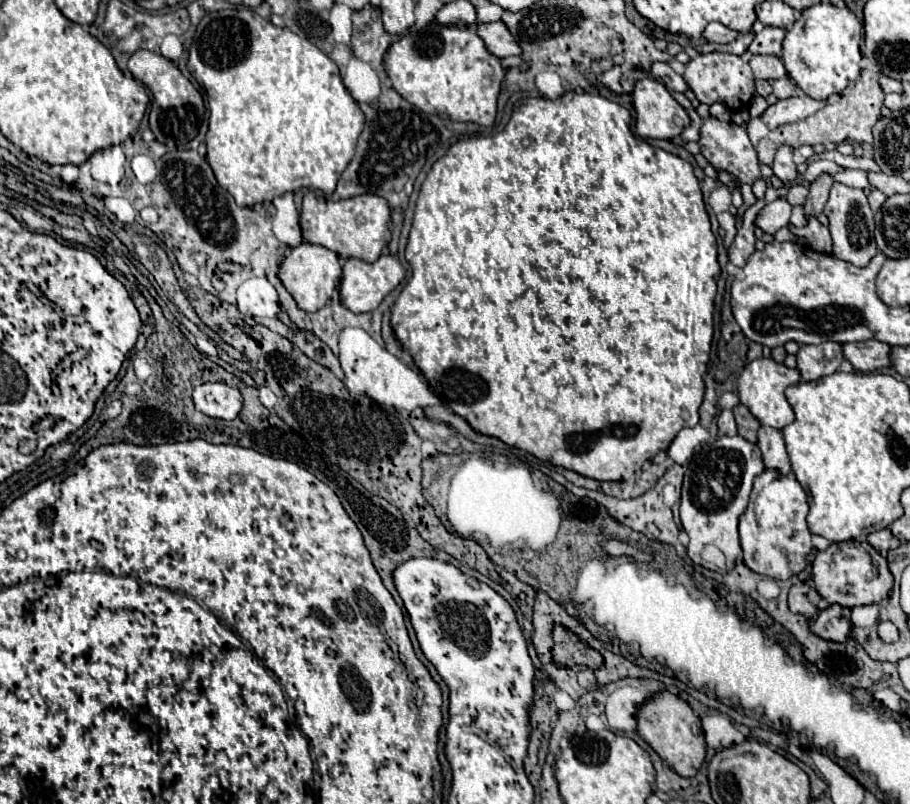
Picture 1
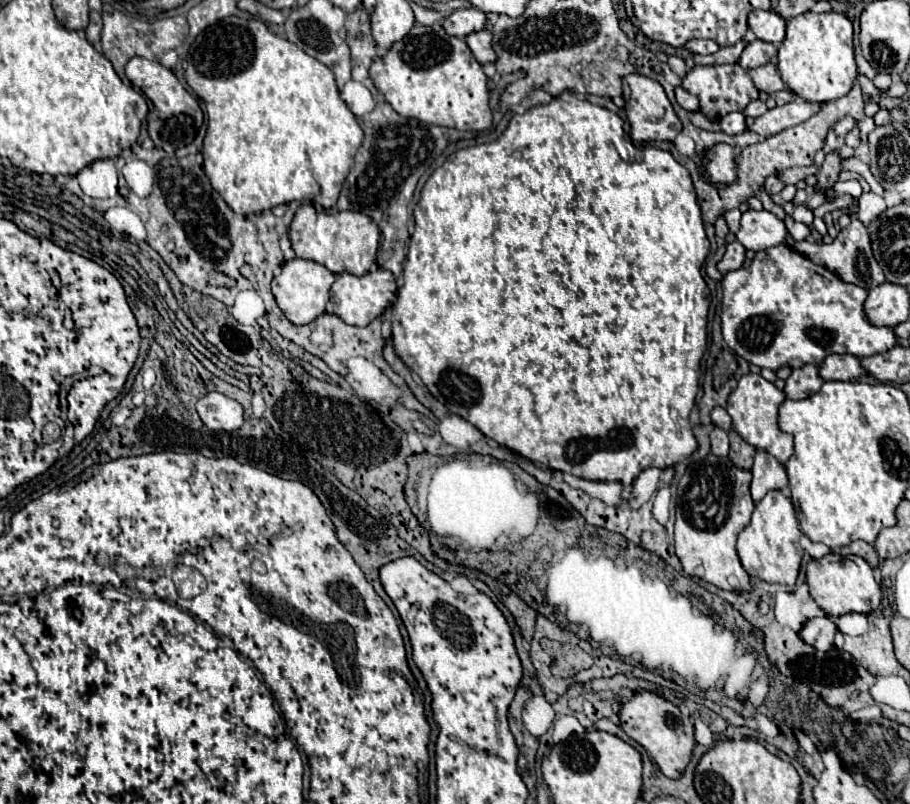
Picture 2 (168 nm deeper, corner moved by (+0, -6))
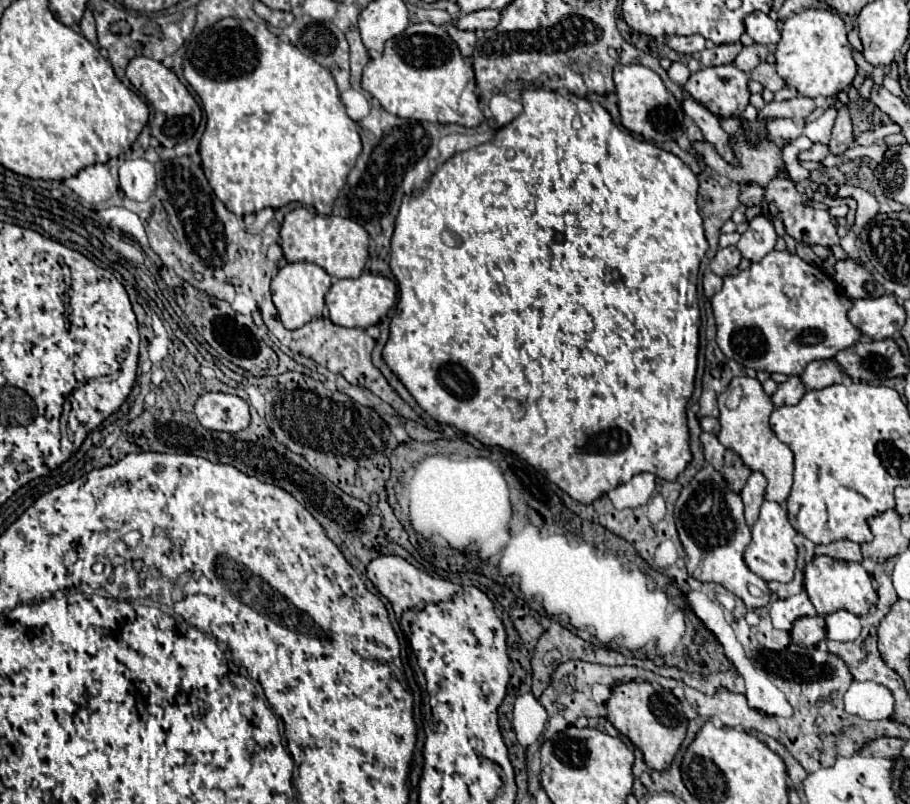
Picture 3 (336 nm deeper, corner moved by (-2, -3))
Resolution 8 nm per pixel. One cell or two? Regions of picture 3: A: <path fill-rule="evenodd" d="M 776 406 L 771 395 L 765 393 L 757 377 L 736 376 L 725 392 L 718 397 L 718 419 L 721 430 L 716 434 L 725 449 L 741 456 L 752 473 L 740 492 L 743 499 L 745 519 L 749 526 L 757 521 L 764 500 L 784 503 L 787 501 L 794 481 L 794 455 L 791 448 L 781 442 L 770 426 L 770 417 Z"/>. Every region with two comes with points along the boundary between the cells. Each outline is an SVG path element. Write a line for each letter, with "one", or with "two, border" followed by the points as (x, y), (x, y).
A: two, border (752, 471), (760, 471), (766, 477), (764, 499)

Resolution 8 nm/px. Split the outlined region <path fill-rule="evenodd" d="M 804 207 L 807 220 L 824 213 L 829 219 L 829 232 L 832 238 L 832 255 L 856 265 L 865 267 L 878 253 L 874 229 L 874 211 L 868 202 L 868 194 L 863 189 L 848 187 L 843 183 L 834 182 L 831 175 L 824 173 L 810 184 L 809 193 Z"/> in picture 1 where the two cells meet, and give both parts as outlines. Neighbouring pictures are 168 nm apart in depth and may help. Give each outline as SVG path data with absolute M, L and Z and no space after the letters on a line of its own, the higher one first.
M824 173L810 184L807 199L805 200L805 204L802 205L805 209L804 213L807 220L821 215L825 208L825 203L827 203L827 200L829 199L833 182L834 179L831 178L831 175Z
M833 182L829 199L825 203L824 213L829 219L829 232L832 238L832 255L856 265L865 267L878 253L874 229L874 211L868 202L868 194L863 189L848 187L843 183Z

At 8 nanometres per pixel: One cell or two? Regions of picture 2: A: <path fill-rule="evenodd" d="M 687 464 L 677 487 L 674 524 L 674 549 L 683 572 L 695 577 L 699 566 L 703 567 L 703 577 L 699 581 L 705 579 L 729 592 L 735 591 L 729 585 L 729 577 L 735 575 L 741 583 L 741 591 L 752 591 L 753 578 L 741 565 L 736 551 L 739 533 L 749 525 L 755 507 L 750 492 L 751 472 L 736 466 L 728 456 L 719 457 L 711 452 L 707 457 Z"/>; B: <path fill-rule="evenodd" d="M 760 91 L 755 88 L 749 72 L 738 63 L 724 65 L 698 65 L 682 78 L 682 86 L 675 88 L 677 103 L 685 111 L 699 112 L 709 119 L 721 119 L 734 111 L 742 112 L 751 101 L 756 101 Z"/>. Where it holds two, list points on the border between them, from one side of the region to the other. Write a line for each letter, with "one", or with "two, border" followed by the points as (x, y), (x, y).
A: one
B: two, border (681, 88), (690, 92), (698, 100), (700, 110)

